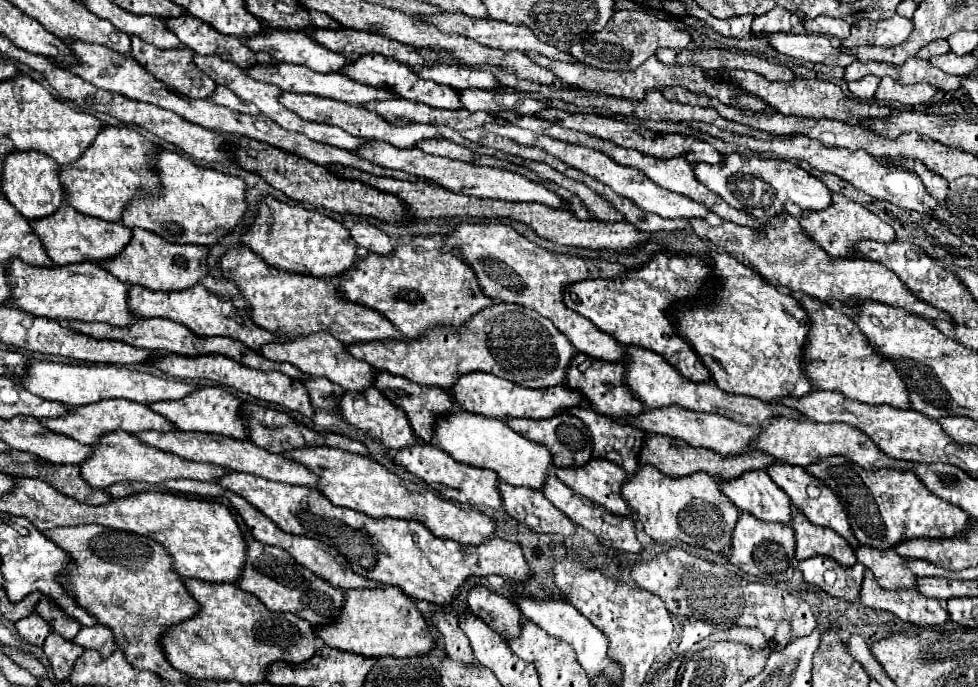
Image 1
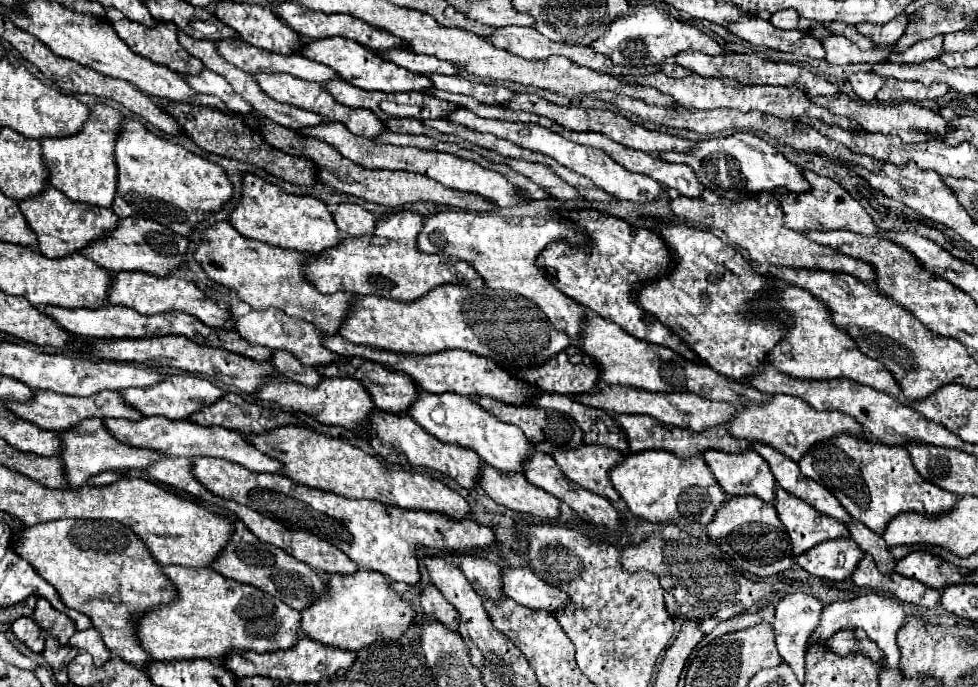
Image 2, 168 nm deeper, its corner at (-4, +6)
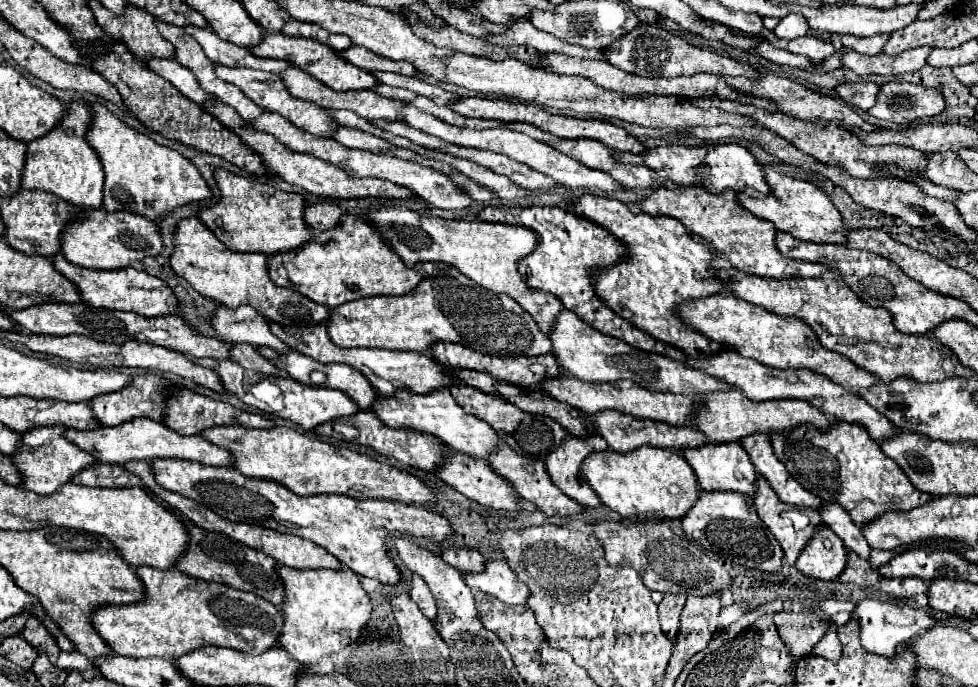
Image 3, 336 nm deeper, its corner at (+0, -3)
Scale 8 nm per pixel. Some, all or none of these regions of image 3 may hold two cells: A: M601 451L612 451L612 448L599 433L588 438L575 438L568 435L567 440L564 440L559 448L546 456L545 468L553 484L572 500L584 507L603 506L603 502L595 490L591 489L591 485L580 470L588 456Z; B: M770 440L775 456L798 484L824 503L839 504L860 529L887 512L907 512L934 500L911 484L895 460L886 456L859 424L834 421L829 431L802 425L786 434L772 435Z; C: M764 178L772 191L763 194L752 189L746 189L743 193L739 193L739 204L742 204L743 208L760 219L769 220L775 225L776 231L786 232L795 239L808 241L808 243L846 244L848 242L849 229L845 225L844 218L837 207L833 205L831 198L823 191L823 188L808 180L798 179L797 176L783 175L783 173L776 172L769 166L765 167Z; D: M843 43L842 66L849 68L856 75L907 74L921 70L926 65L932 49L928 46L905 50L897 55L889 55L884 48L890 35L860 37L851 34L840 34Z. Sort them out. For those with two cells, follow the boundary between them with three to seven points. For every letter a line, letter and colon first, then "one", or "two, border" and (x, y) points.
A: one
B: one
C: one
D: two, border (844, 47), (864, 54), (877, 54), (883, 51)

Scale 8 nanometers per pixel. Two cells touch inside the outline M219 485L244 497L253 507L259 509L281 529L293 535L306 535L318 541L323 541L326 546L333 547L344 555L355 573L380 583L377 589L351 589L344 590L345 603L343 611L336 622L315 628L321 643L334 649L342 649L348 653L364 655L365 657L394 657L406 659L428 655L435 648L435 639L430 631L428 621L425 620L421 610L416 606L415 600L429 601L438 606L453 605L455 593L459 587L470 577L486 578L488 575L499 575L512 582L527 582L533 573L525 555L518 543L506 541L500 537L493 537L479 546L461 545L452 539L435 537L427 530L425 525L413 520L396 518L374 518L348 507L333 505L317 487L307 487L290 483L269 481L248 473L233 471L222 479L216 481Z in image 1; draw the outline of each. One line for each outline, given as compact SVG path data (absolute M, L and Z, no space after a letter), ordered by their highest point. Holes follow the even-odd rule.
M238 471L230 472L216 483L244 497L282 531L323 541L344 555L355 573L382 585L400 587L414 600L453 605L455 593L470 577L486 578L494 573L508 584L527 582L533 577L519 544L497 536L479 546L464 546L452 539L435 537L417 521L374 518L333 505L317 487L278 483Z
M380 584L377 589L357 588L344 590L344 592L345 603L339 619L323 628L315 628L321 643L334 649L342 649L348 653L364 655L365 657L394 657L394 659L428 655L435 648L435 639L430 631L428 621L425 620L421 610L416 606L414 598L403 593L400 587Z

